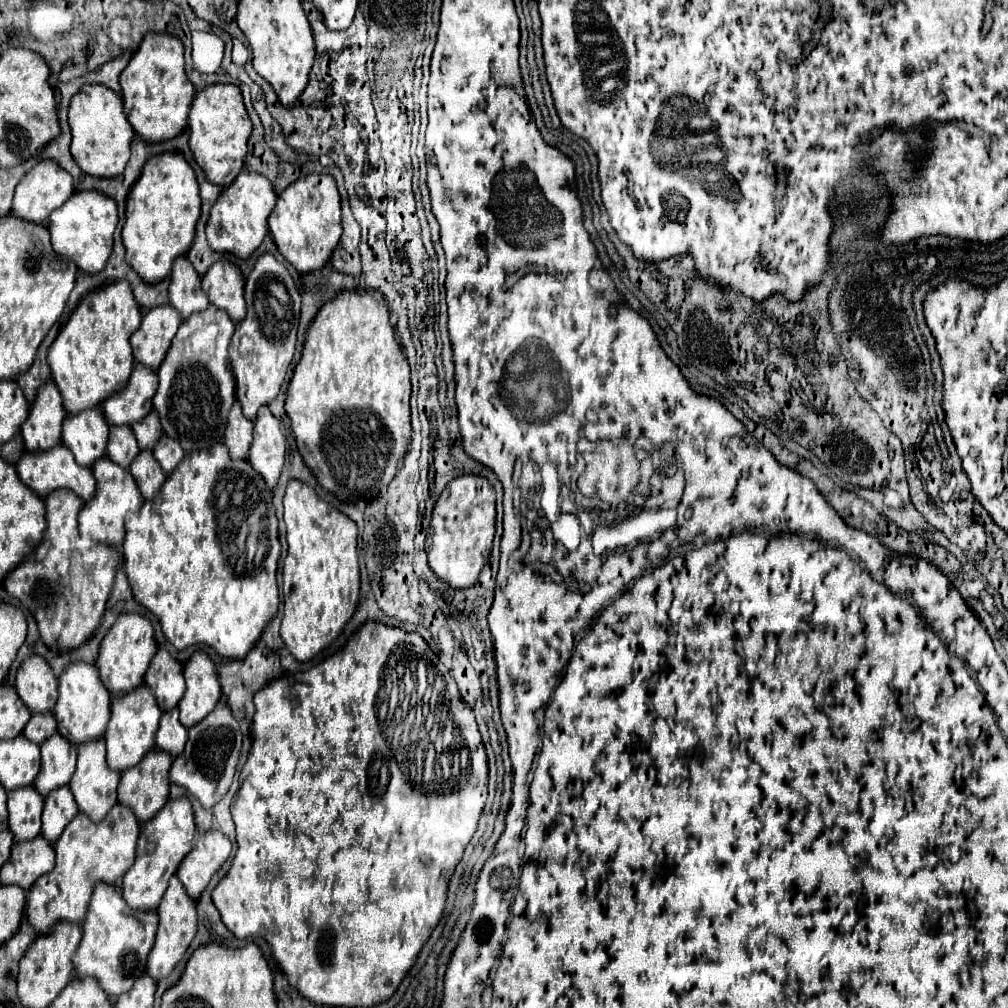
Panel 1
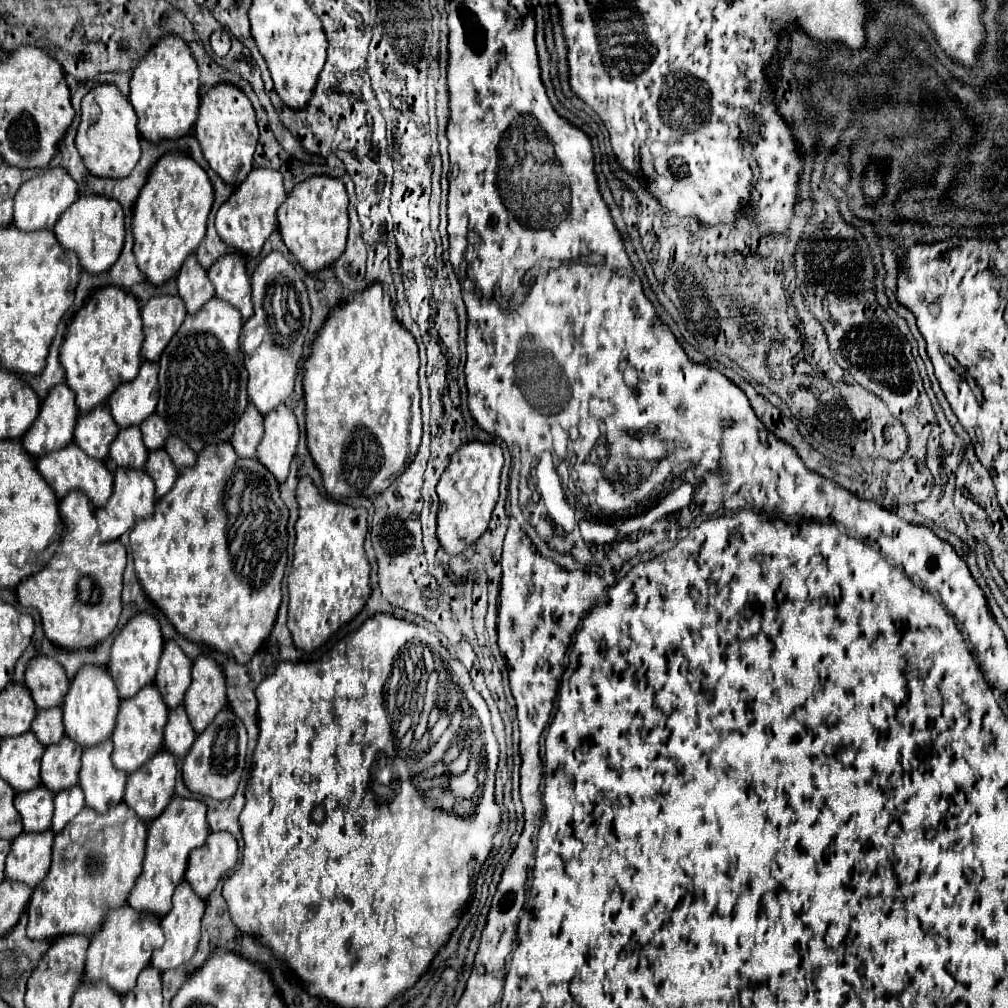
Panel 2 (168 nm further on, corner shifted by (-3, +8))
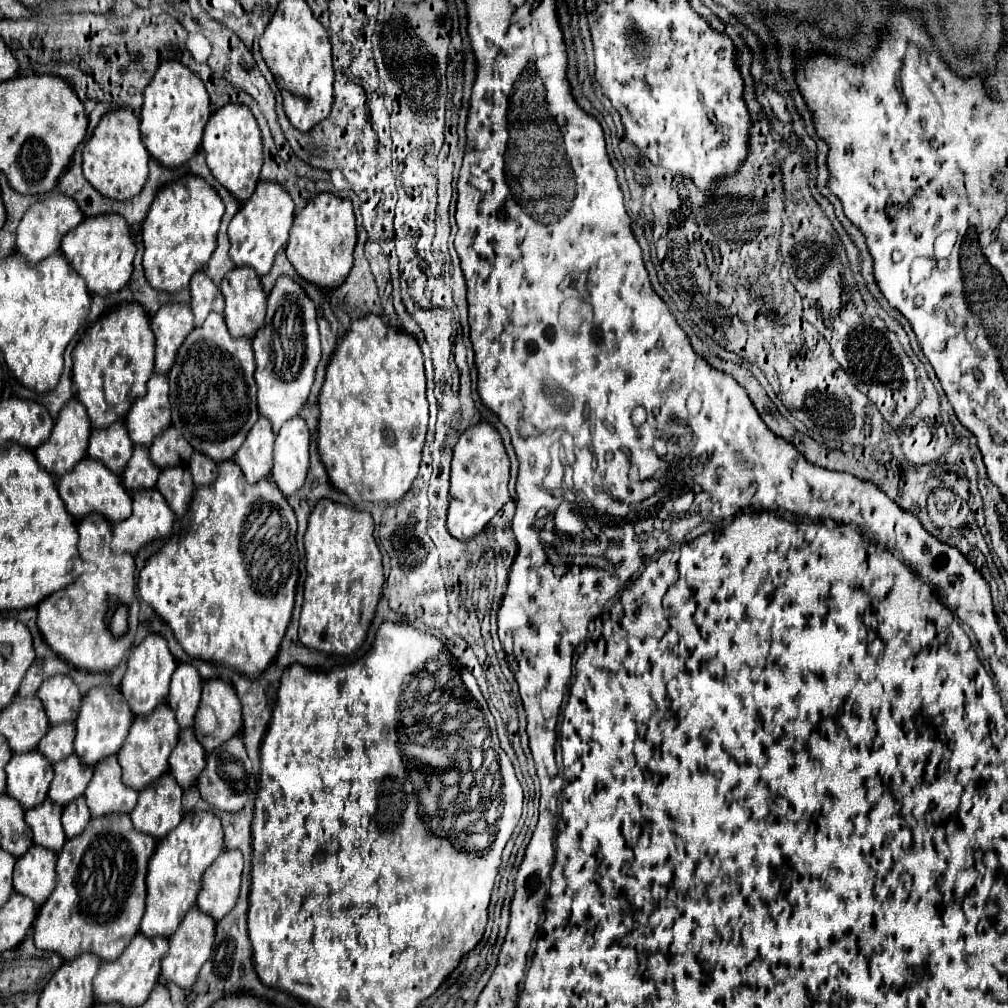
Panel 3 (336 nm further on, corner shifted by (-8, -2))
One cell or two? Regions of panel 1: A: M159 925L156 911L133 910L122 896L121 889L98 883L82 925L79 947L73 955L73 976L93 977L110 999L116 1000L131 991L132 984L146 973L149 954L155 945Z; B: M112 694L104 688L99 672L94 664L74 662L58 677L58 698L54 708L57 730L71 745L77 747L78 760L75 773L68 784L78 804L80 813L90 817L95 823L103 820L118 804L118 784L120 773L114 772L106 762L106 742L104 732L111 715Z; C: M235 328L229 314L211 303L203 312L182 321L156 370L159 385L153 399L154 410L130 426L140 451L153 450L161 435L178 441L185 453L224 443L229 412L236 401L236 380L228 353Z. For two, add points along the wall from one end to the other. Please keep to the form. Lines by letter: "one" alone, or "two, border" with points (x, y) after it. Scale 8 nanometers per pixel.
A: one
B: two, border (103, 737), (87, 740), (76, 746)
C: two, border (154, 408), (159, 421), (164, 434)

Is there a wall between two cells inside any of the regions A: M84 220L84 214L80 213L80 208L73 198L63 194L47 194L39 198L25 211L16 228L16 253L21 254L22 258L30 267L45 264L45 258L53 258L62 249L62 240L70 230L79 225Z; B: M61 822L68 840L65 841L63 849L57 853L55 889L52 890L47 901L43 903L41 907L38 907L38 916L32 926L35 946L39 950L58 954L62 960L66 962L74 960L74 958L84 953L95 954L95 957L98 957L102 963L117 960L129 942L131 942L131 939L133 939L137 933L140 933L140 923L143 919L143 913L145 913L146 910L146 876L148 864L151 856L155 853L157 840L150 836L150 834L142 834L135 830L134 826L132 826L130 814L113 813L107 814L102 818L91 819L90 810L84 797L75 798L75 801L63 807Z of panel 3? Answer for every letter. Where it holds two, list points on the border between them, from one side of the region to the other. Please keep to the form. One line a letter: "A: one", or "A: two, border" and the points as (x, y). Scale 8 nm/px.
A: one
B: two, border (92, 819), (80, 833), (68, 839)

